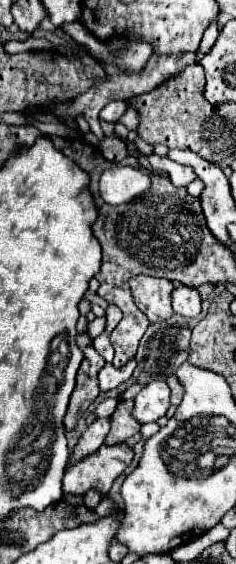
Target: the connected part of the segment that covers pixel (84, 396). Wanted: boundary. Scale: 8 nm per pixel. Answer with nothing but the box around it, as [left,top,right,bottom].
[65,333,105,429]

